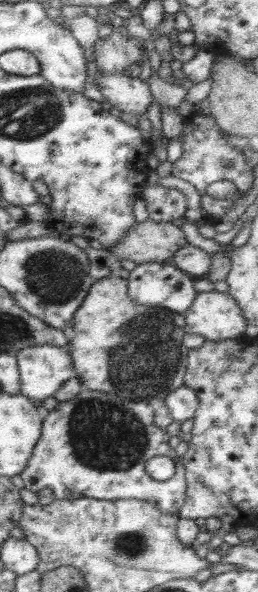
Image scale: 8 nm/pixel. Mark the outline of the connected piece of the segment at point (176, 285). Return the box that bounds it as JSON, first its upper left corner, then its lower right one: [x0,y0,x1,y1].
[128,262,197,314]

